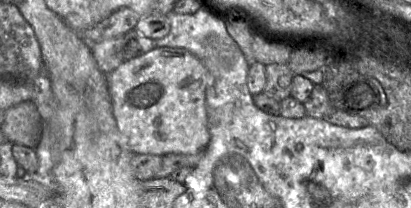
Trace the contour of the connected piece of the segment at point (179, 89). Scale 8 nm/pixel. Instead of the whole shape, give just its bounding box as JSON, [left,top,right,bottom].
[106,47,211,156]

